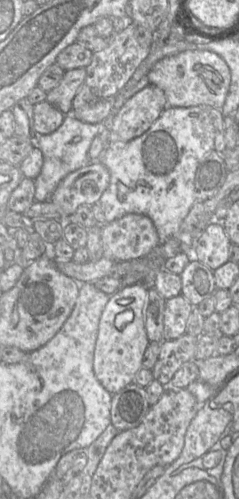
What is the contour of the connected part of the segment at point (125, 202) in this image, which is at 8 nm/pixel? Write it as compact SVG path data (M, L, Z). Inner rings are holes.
M166 107L159 118L141 136L127 143L109 144L99 159L99 162L110 172L110 184L98 201L105 214L106 223L126 214L143 214L154 223L160 243L175 235L196 203L196 171L205 156L214 150L214 140L214 126L205 108Z

